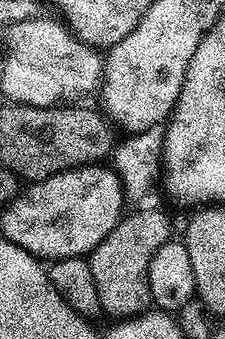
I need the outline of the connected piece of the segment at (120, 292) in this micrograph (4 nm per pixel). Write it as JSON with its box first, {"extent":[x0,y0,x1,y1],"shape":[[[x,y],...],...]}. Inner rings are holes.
{"extent":[89,209,172,319],"shape":[[[143,209],[140,213],[128,212],[120,217],[118,223],[101,239],[98,247],[89,254],[91,270],[93,271],[93,283],[97,283],[97,299],[101,299],[101,307],[104,314],[111,319],[126,319],[137,317],[141,313],[148,312],[152,304],[151,292],[149,291],[149,263],[151,257],[157,255],[157,247],[161,247],[166,241],[172,240],[171,221],[163,213],[158,213],[155,209]]]}

